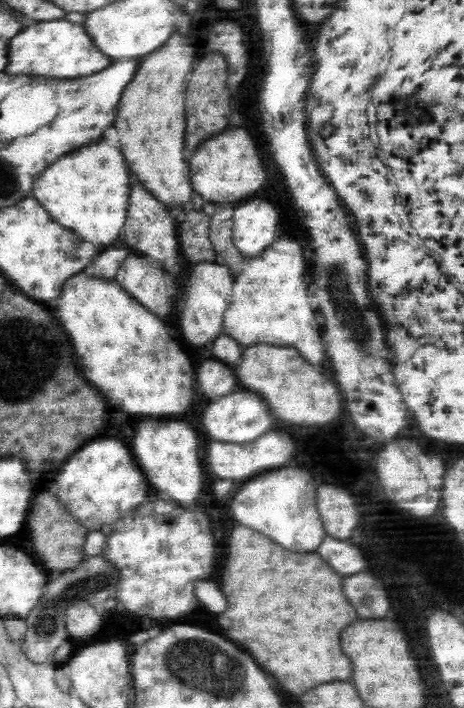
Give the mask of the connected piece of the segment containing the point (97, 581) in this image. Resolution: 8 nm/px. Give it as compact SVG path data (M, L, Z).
M101 554L86 557L71 571L63 571L53 574L47 583L46 592L38 601L38 604L30 611L26 618L26 636L20 642L20 649L26 654L26 659L40 664L51 661L54 650L62 644L62 638L66 636L66 610L72 604L85 602L90 606L101 607L110 596L116 592L118 582L118 569L108 562Z

